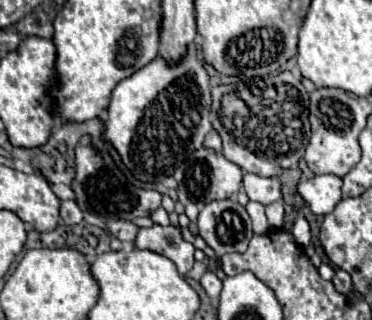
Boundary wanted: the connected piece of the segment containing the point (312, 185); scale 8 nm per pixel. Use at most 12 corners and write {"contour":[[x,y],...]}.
{"contour":[[314,175],[298,193],[314,215],[328,215],[342,199],[342,179]]}

